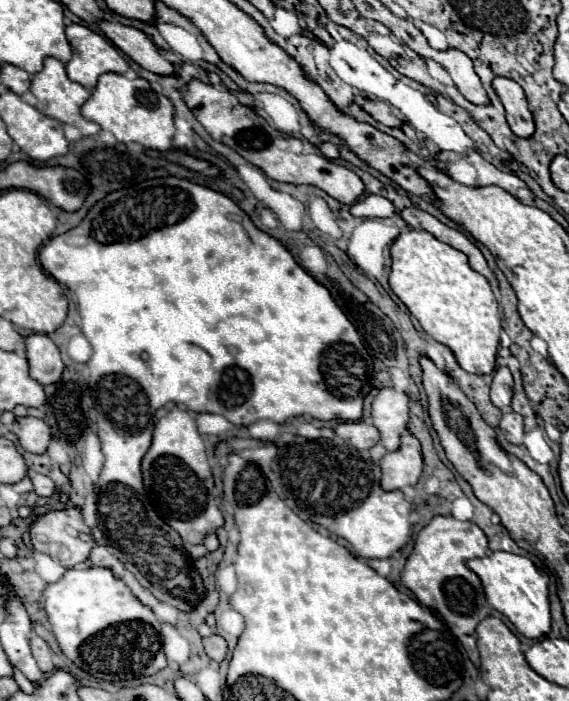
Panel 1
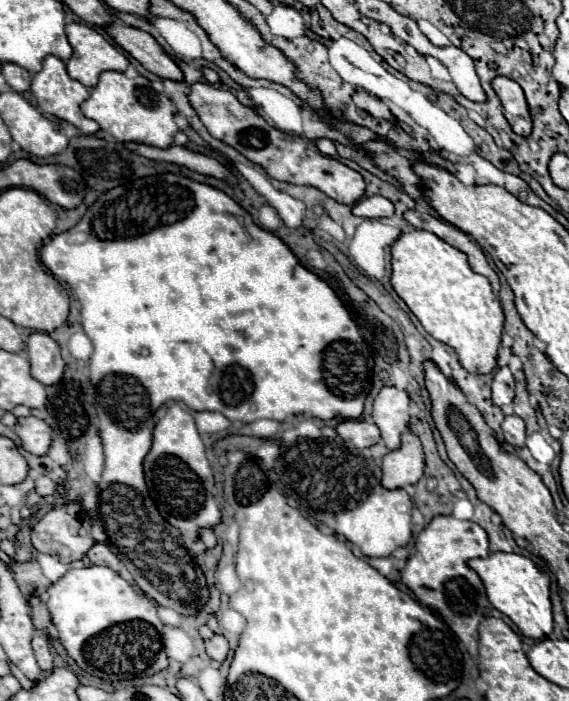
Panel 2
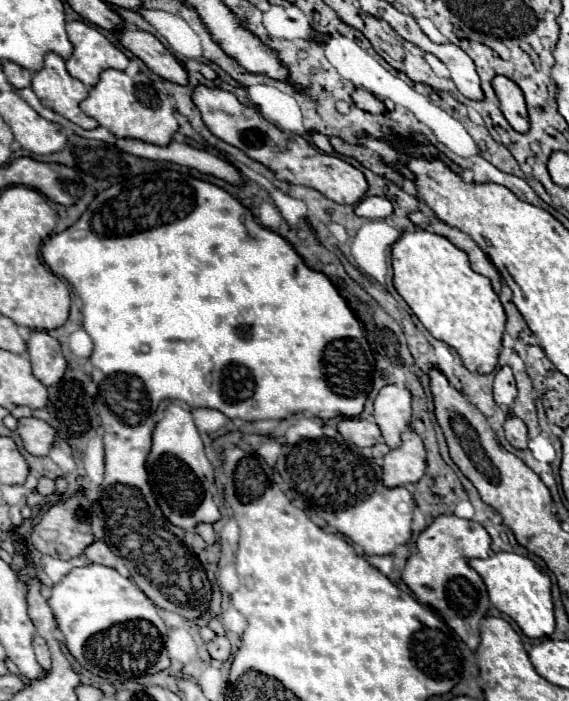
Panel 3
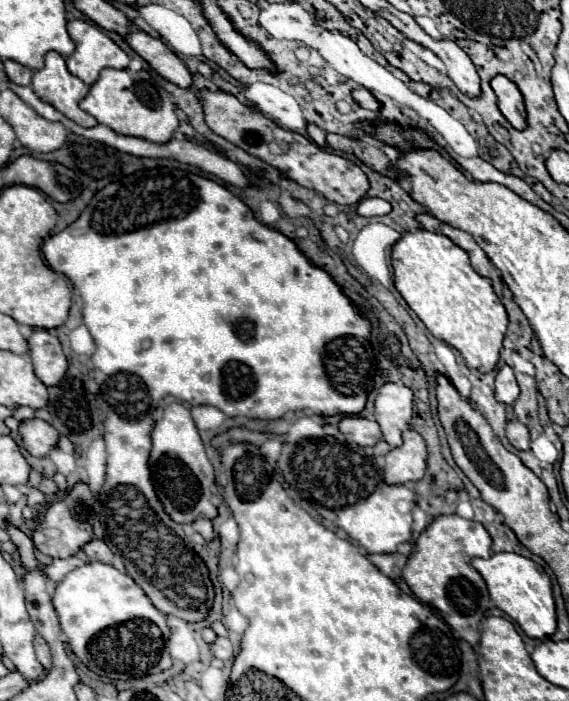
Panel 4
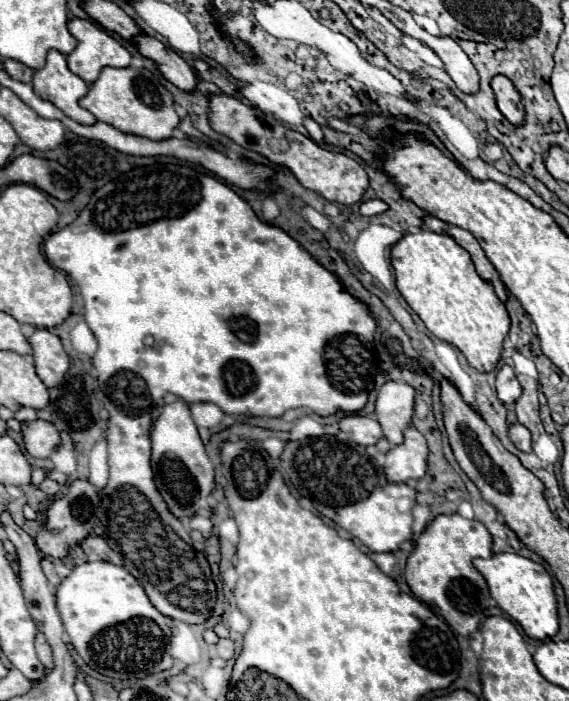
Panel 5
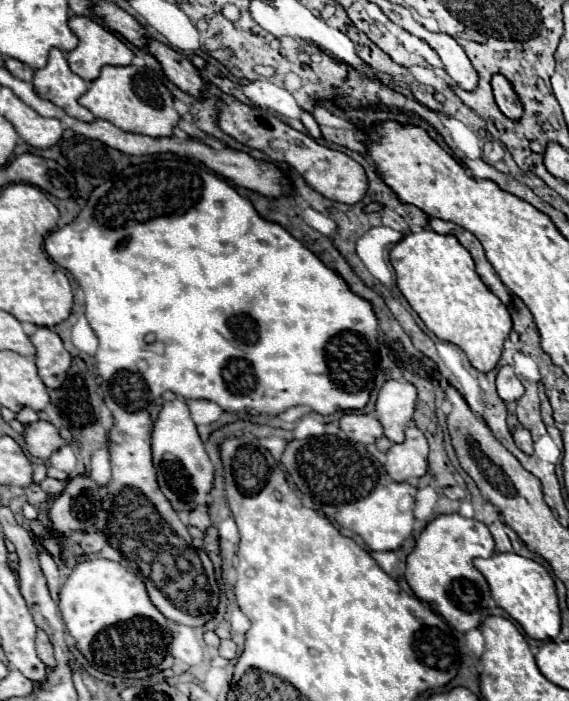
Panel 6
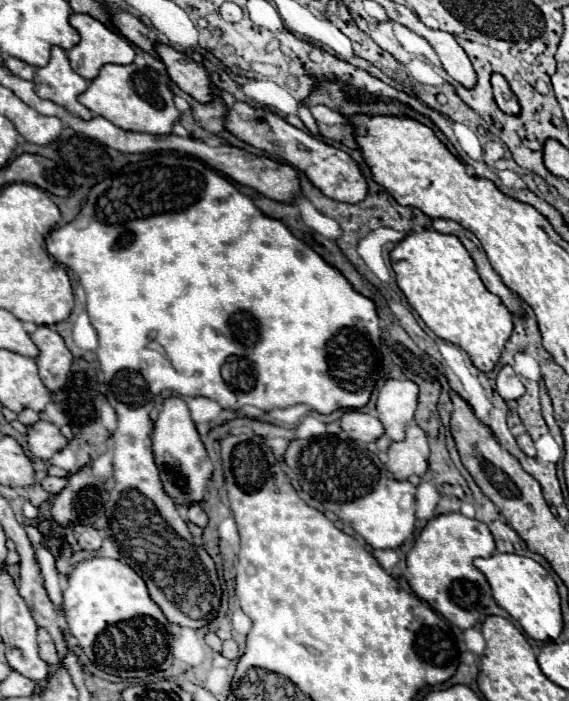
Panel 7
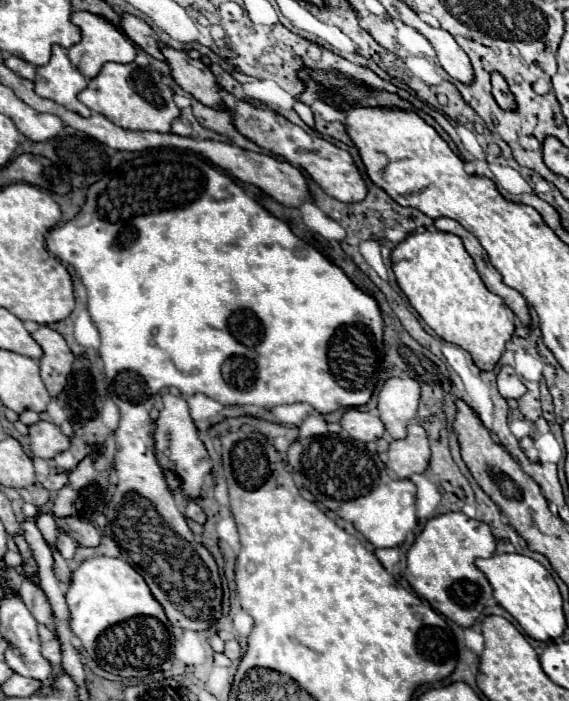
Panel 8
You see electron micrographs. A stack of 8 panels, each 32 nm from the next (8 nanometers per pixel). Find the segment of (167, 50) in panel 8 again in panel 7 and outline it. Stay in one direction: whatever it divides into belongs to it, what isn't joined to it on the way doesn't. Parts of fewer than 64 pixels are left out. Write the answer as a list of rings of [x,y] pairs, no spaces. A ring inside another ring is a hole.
[[[160,42],[154,44],[154,50],[156,50],[158,58],[164,62],[170,80],[180,90],[184,90],[198,102],[212,100],[212,82],[210,82],[210,76],[202,64],[196,64],[190,56],[174,50],[172,46],[160,44]]]

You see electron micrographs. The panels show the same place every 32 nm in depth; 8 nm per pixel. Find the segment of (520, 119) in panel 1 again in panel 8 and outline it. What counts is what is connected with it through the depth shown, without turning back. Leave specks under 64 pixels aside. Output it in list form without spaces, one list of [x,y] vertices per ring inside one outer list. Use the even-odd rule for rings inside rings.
[[[492,72],[492,94],[502,110],[516,110],[516,100],[514,100],[506,80],[498,72]]]

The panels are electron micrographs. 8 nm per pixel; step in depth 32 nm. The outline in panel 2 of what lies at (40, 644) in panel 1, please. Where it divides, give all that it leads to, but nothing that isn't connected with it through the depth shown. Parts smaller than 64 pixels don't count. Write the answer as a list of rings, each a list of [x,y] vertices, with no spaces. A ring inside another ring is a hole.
[[[36,634],[32,638],[32,648],[34,648],[34,654],[36,654],[36,660],[38,660],[38,666],[44,670],[44,672],[50,672],[54,668],[54,662],[52,662],[52,652],[50,652],[50,644],[44,636]]]

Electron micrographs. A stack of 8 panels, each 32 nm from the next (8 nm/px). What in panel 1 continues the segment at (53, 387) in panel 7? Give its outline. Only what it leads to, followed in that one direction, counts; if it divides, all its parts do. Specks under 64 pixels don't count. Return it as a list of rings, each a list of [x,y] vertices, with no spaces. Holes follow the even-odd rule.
[[[30,334],[26,336],[26,356],[30,364],[30,376],[46,384],[56,384],[62,376],[64,364],[60,360],[60,352],[56,344],[46,334]]]

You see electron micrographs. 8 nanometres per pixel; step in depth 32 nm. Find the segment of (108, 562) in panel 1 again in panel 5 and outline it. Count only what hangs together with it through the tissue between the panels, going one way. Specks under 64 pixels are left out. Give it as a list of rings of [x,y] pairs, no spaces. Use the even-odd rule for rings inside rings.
[[[94,534],[88,536],[88,540],[84,540],[84,544],[82,544],[82,550],[92,560],[108,560],[108,556],[106,556],[108,544],[100,536],[94,536]]]

